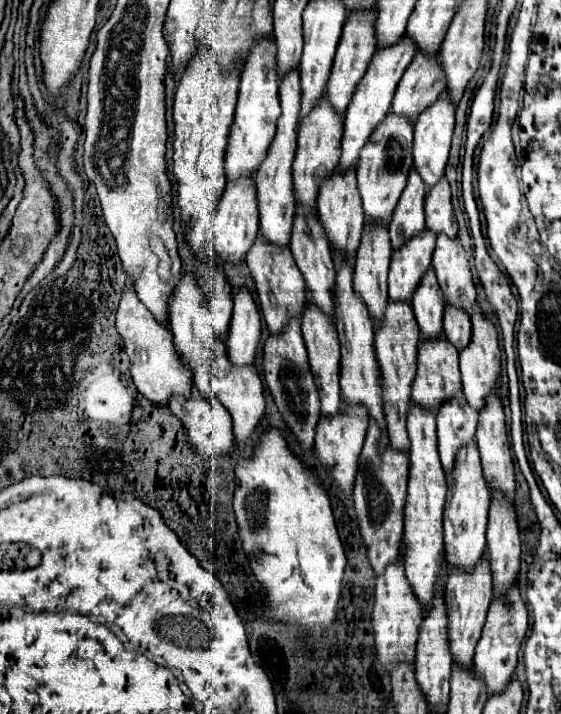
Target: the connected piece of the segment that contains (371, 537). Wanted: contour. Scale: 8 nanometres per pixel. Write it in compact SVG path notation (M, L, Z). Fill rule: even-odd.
M370 422L362 454L358 460L358 478L354 480L354 508L360 520L362 538L368 548L368 558L376 576L382 574L382 570L390 562L396 562L400 554L406 484L408 484L408 454L396 452L390 446L386 446L386 450L378 454L378 426Z

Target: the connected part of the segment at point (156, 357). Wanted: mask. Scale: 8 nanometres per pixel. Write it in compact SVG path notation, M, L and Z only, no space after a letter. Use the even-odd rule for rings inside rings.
M130 284L124 286L122 298L116 312L116 328L124 340L126 352L130 356L130 372L136 388L154 404L168 404L168 398L172 394L190 396L192 392L192 378L190 370L178 362L178 350L174 350L174 336L170 334L170 328L158 318L150 314L150 310L134 296L134 290L130 290Z

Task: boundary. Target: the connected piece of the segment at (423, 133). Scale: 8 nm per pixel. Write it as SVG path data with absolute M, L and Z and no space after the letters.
M442 92L442 98L438 98L438 102L434 102L434 106L430 106L430 110L426 110L426 114L422 114L414 126L414 168L428 188L432 188L444 176L454 124L456 106L450 106L450 98L446 98L446 92Z

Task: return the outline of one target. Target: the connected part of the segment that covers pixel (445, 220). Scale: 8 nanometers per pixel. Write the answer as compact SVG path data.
M446 176L442 178L442 182L438 182L438 186L434 186L434 190L428 190L424 208L426 208L426 228L430 228L436 234L444 232L450 238L456 238L458 222L454 216L452 194Z

